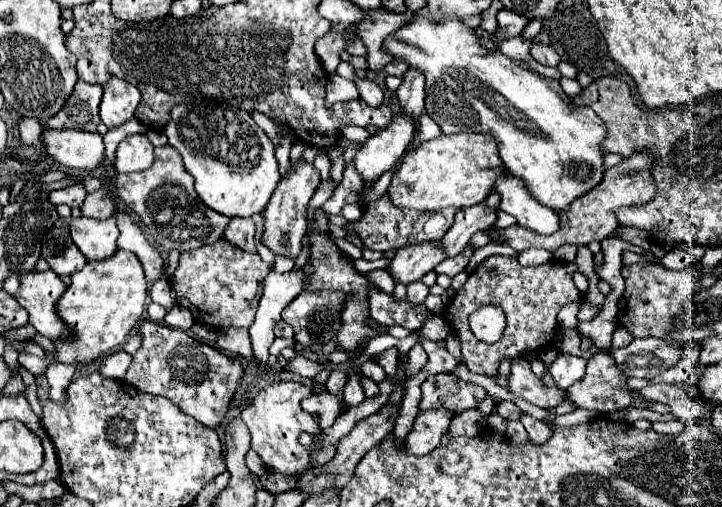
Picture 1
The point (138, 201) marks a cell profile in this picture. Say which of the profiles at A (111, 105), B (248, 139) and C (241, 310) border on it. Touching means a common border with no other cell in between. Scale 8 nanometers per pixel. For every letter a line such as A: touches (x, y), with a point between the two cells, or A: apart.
A: apart
B: touches (193, 184)
C: touches (201, 246)

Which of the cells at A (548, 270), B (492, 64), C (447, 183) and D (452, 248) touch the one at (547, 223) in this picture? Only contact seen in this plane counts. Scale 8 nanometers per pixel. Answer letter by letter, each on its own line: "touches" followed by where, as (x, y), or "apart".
A: apart
B: touches (531, 195)
C: touches (498, 180)
D: touches (499, 197)

